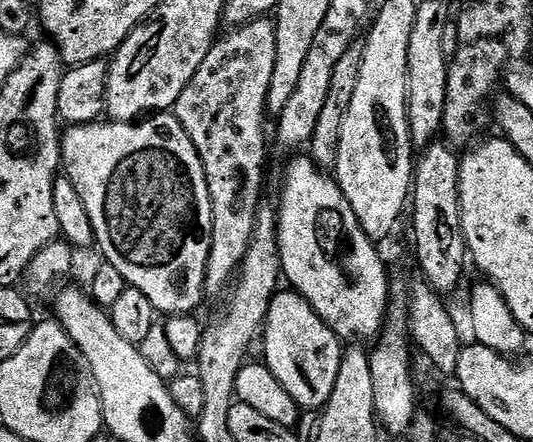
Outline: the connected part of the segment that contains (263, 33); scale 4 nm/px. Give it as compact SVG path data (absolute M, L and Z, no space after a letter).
M270 18L251 20L250 23L227 31L215 43L214 49L200 62L200 70L184 86L184 94L174 104L172 114L184 126L192 146L200 154L204 174L208 178L208 194L212 198L212 250L206 267L206 296L218 296L233 285L238 268L248 254L252 234L256 230L256 214L264 203L262 183L266 180L266 116L268 90L272 86L272 70L276 70L275 21Z

